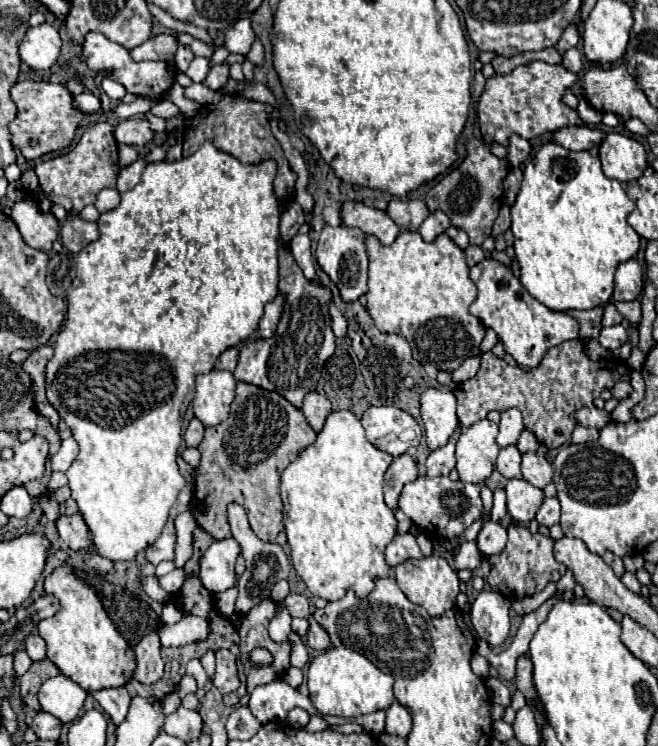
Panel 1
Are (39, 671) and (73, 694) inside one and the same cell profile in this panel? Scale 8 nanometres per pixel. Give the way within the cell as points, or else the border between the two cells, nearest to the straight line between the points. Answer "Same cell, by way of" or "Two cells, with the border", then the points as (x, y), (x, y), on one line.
Two cells, with the border (41, 709), (37, 697), (40, 686), (48, 678), (53, 678), (61, 673)

